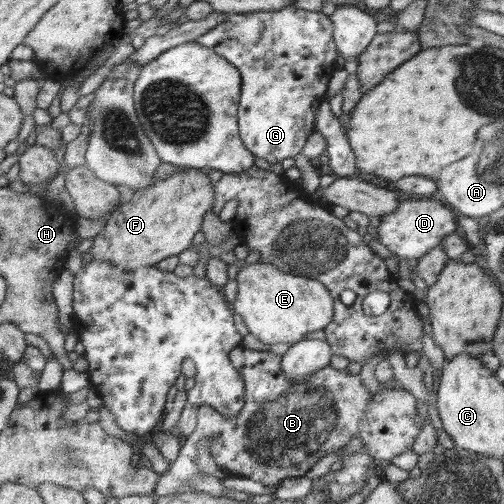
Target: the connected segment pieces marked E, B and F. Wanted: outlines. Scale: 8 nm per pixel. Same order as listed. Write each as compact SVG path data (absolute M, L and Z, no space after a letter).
M257 261L245 263L234 278L237 286L232 306L239 314L247 332L265 344L301 340L307 332L323 330L333 314L328 290L316 280L301 275L285 274L272 264Z
M236 346L228 352L229 362L242 376L244 403L235 416L223 416L203 404L197 407L196 422L192 426L188 438L175 462L169 464L169 470L160 476L156 486L157 497L186 491L189 478L196 471L193 469L193 459L197 456L195 442L207 440L209 442L209 456L214 463L226 472L245 477L263 486L275 488L278 480L303 476L305 472L322 456L335 452L357 434L362 444L373 459L391 460L397 454L410 450L414 438L422 427L422 418L415 409L416 399L411 393L402 389L388 389L369 396L369 392L361 384L358 375L350 375L347 369L333 369L329 365L308 374L307 378L287 380L280 367L280 357L270 351L257 351Z
M182 168L166 180L157 181L155 186L136 192L129 201L122 202L102 228L101 232L93 238L90 250L92 260L99 262L109 261L122 271L134 271L140 266L157 266L166 258L179 256L190 249L191 241L203 224L204 214L214 202L214 189L209 184L207 175L202 170Z

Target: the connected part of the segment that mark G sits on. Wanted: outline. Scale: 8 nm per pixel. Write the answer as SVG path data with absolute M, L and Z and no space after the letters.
M292 4L279 10L229 13L211 30L197 36L192 42L221 55L240 73L240 102L237 123L240 138L253 156L263 158L269 164L300 154L307 136L314 131L313 120L319 104L325 100L327 83L335 70L335 45L332 39L332 22L321 11L295 8Z

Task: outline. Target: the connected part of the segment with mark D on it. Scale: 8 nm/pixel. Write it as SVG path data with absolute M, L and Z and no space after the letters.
M430 197L399 201L395 210L380 216L376 232L379 237L376 243L385 253L406 260L424 257L429 249L439 247L447 234L461 233L448 206Z

